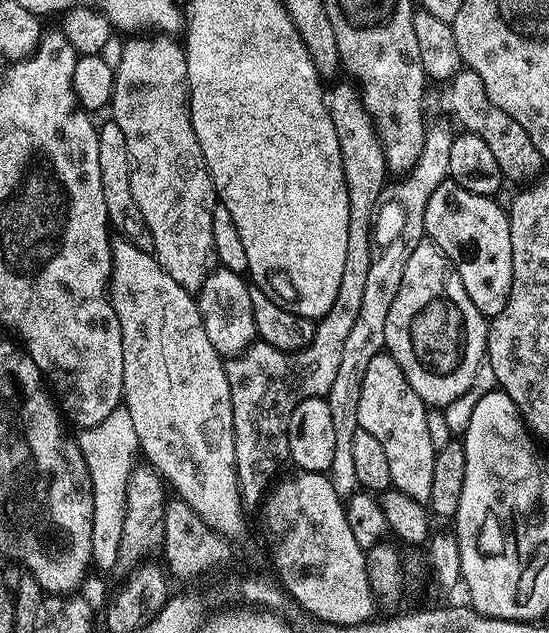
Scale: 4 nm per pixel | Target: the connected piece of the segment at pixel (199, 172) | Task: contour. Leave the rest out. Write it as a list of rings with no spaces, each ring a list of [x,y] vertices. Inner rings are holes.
[[[133,36],[121,48],[121,63],[115,71],[115,88],[111,103],[111,120],[123,128],[131,164],[131,196],[147,220],[153,237],[153,254],[159,265],[190,292],[200,291],[209,273],[218,265],[215,235],[211,233],[213,210],[219,205],[217,191],[205,163],[195,128],[189,115],[189,81],[185,47],[173,36]]]

